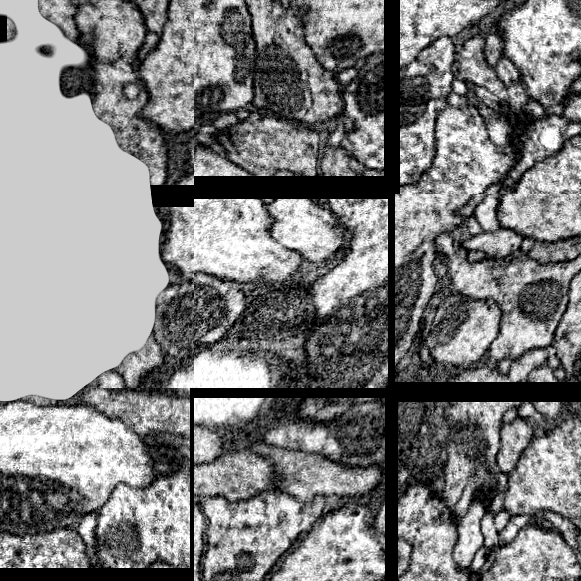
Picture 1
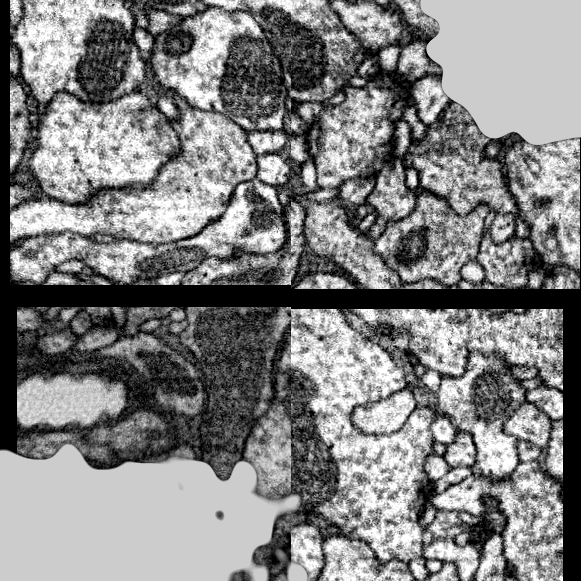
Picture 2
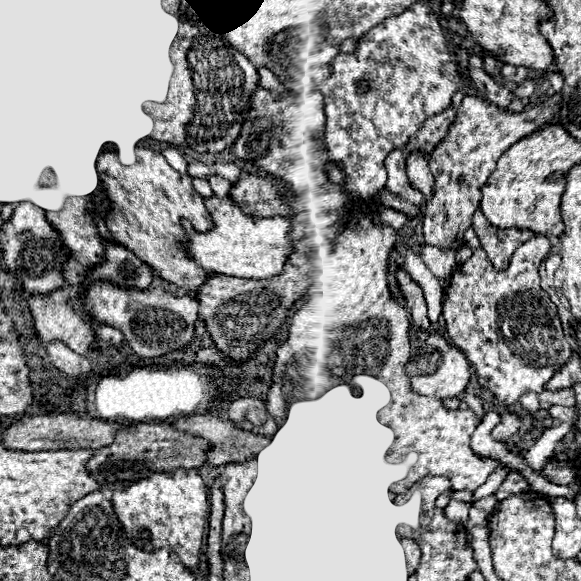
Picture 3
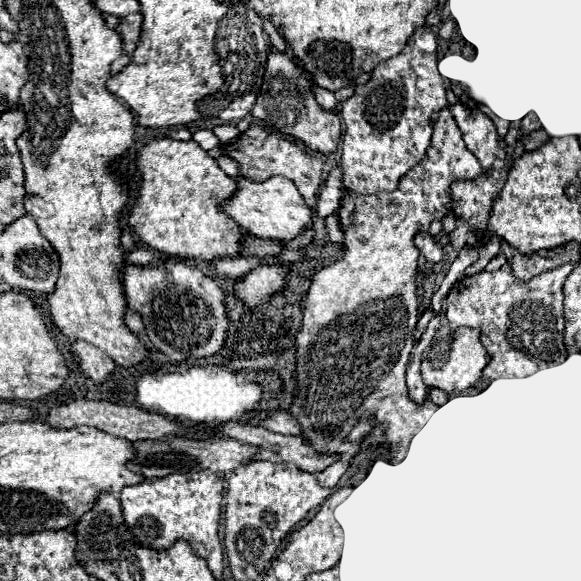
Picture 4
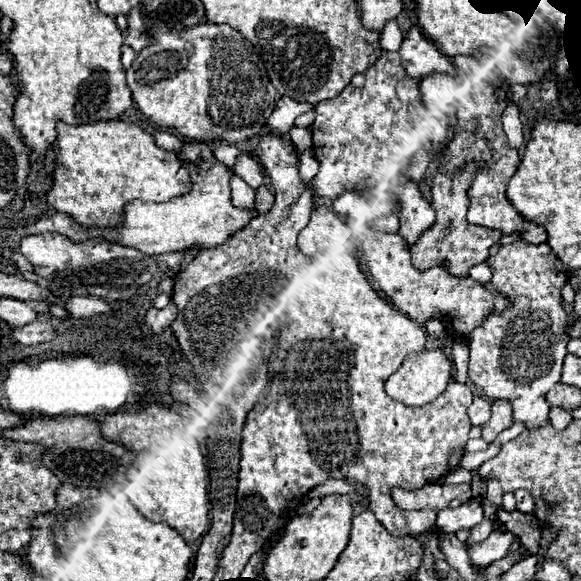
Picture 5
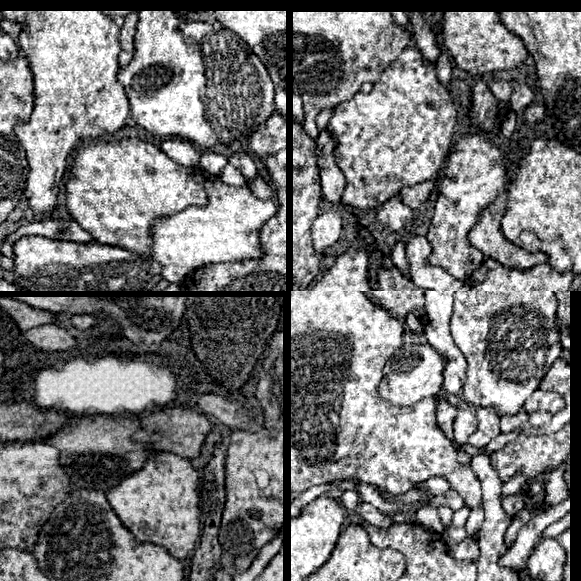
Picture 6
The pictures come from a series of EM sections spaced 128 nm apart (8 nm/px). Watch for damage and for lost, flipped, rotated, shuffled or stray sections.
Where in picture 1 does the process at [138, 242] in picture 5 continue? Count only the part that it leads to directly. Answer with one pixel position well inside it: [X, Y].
[299, 224]

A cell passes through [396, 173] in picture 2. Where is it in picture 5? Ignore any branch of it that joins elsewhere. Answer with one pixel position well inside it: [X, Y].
[416, 215]

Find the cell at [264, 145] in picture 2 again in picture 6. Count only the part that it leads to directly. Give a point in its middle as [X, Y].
[214, 164]

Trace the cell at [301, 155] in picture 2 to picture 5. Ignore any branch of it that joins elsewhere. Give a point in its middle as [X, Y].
[282, 121]

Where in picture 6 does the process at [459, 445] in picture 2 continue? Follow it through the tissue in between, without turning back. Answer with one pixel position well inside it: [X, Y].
[489, 423]

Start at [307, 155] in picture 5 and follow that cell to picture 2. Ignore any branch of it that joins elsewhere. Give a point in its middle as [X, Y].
[310, 173]

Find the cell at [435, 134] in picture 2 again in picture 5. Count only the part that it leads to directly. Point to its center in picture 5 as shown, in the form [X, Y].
[480, 138]

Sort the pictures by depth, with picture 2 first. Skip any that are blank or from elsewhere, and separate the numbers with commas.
2, 5, 6, 3, 4, 1

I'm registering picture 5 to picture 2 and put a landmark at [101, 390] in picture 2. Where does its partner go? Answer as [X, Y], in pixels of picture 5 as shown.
[69, 381]

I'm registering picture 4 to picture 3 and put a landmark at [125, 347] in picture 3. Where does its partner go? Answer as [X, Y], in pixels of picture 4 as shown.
[138, 340]

